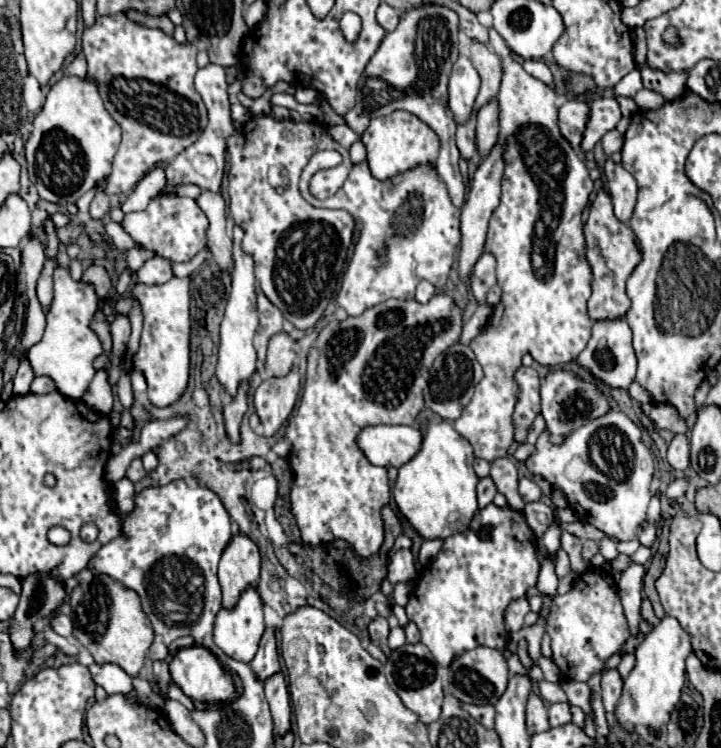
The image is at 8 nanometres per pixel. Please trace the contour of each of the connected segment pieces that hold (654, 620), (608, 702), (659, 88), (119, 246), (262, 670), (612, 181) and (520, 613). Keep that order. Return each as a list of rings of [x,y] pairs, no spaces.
[[[645,597],[643,599],[643,603],[641,603],[641,617],[643,617],[643,621],[647,621],[649,625],[657,625],[661,619],[653,613],[653,605],[651,605],[651,601]]]
[[[609,669],[609,671],[603,673],[601,689],[603,689],[603,705],[605,705],[605,711],[609,715],[609,725],[611,725],[611,729],[615,729],[613,709],[615,709],[619,697],[621,697],[621,689],[623,689],[623,679],[621,679],[617,669]]]
[[[647,63],[639,69],[643,87],[663,95],[667,101],[679,99],[685,93],[685,79],[689,71],[657,71]]]
[[[110,221],[105,226],[105,230],[110,239],[113,241],[117,250],[124,251],[136,246],[136,243],[125,232],[120,224]]]
[[[265,629],[263,639],[259,643],[259,651],[255,655],[255,659],[251,661],[251,669],[257,675],[257,679],[261,679],[265,683],[265,679],[269,679],[271,675],[279,673],[279,655],[277,655],[277,643],[275,643],[275,633],[271,629]]]
[[[607,159],[605,163],[605,177],[609,183],[609,195],[615,205],[615,217],[623,223],[631,219],[635,199],[637,199],[637,183],[635,177],[623,169],[623,165],[613,163]]]
[[[521,597],[519,601],[515,599],[505,611],[505,627],[507,627],[507,631],[517,633],[523,627],[523,617],[529,611],[531,611],[531,607],[529,607],[529,601],[525,597]]]

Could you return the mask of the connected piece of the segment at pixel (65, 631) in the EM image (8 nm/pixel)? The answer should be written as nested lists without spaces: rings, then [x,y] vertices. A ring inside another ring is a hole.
[[[57,613],[55,617],[51,617],[51,627],[53,627],[53,631],[57,631],[63,637],[69,637],[73,633],[71,617],[69,615],[63,615],[63,613]]]

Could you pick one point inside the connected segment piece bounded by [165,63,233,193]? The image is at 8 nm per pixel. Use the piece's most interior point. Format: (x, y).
(203, 163)

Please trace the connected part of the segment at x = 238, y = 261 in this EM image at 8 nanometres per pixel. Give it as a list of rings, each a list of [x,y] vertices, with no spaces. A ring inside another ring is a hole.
[[[235,225],[233,229],[233,257],[235,257],[235,267],[231,273],[233,279],[233,289],[227,301],[227,309],[225,309],[225,317],[221,321],[221,343],[219,343],[219,361],[217,361],[217,369],[215,369],[215,377],[217,381],[225,387],[225,391],[233,397],[237,395],[237,387],[243,381],[249,381],[253,377],[253,373],[257,371],[257,351],[253,347],[253,335],[255,329],[259,325],[259,317],[257,317],[257,305],[255,305],[255,273],[253,273],[253,259],[243,253],[241,249],[241,239],[243,239],[243,231],[241,227]]]

